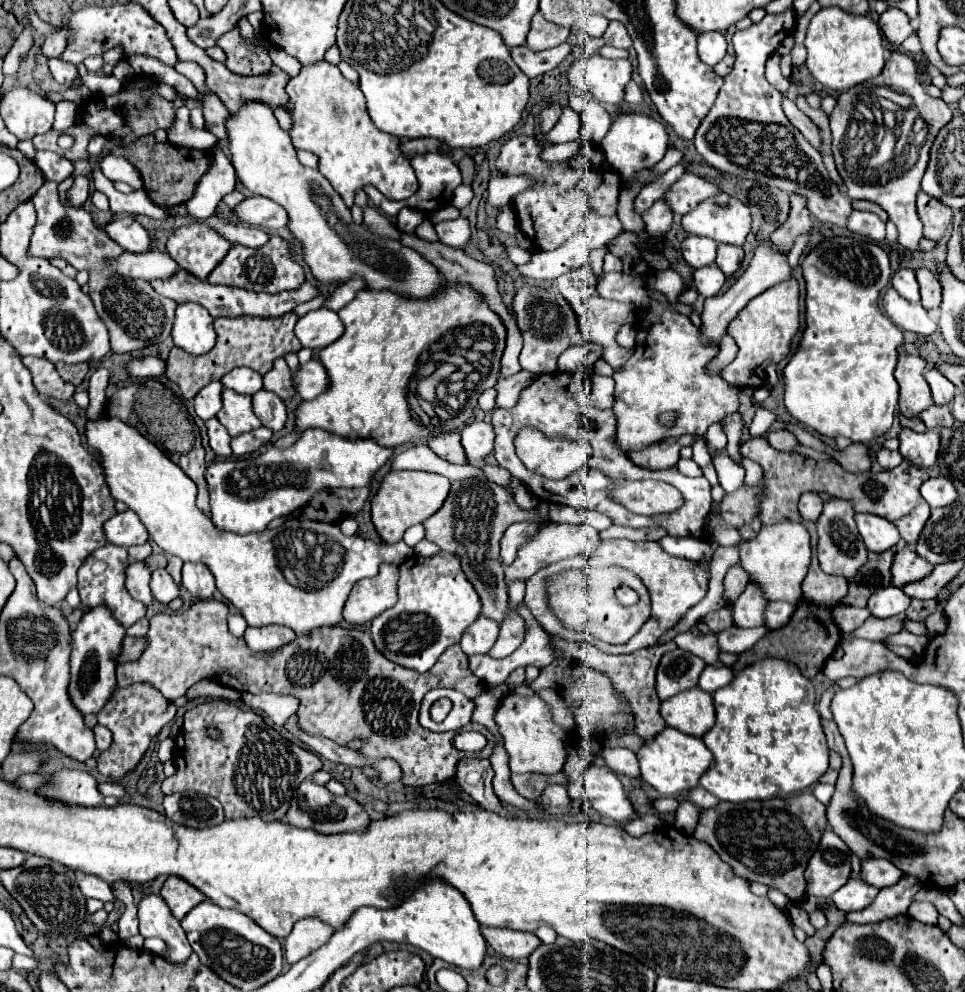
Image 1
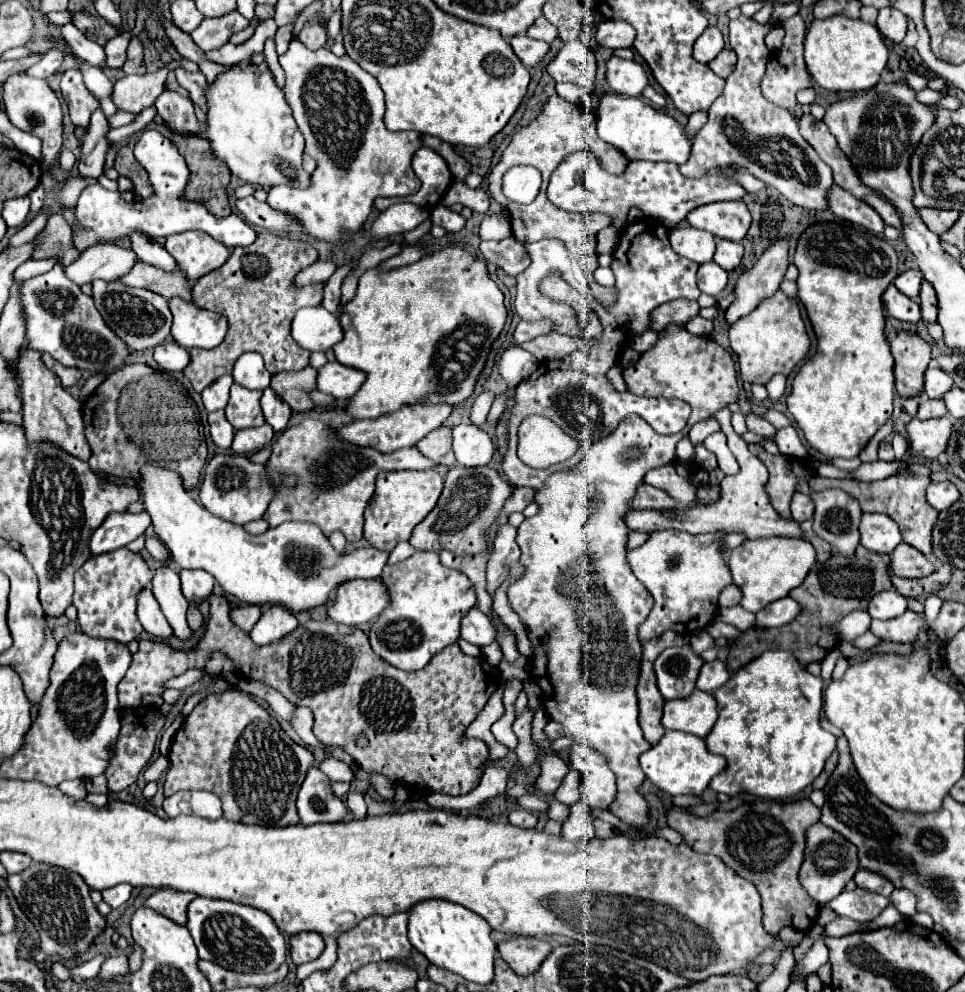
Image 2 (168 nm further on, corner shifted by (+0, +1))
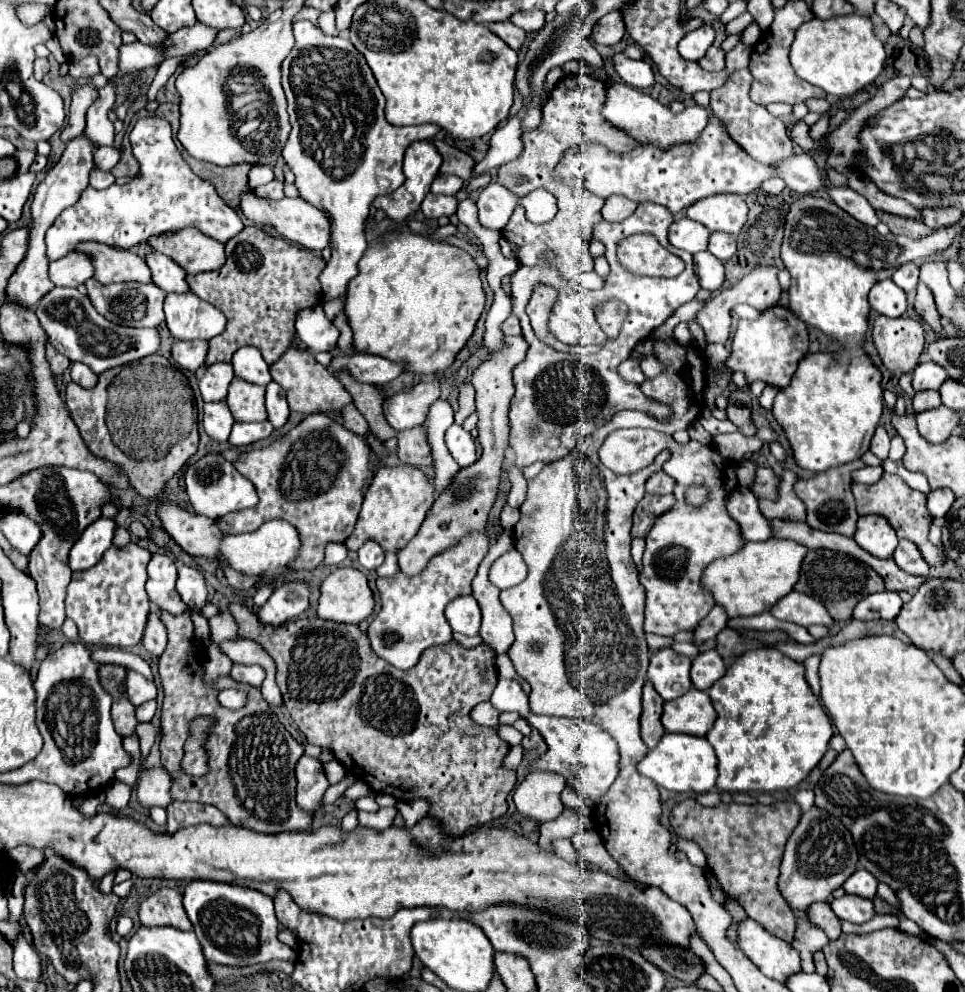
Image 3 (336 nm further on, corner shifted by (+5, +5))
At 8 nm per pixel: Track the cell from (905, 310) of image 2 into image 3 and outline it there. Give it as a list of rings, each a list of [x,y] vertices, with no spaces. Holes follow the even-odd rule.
[[[892,279],[876,283],[868,295],[868,301],[876,313],[886,317],[900,317],[906,313],[906,293]]]

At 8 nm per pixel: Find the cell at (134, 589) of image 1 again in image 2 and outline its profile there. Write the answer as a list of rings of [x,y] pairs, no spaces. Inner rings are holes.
[[[149,587],[141,589],[141,593],[137,593],[137,617],[143,625],[143,629],[157,639],[167,639],[173,633],[163,611],[159,609],[159,603],[155,601],[153,593],[149,591]]]

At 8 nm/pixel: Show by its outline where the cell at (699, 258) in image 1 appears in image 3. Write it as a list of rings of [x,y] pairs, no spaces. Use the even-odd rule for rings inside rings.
[[[680,217],[670,225],[670,233],[668,239],[674,247],[690,251],[690,253],[698,253],[698,251],[706,251],[708,247],[708,239],[710,239],[710,231],[688,219],[688,217]]]

